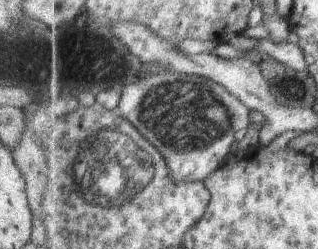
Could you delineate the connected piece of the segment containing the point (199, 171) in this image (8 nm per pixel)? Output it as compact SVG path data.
M167 71L126 86L117 109L166 158L178 183L203 181L235 149L235 134L249 123L250 108L222 84L201 75Z

